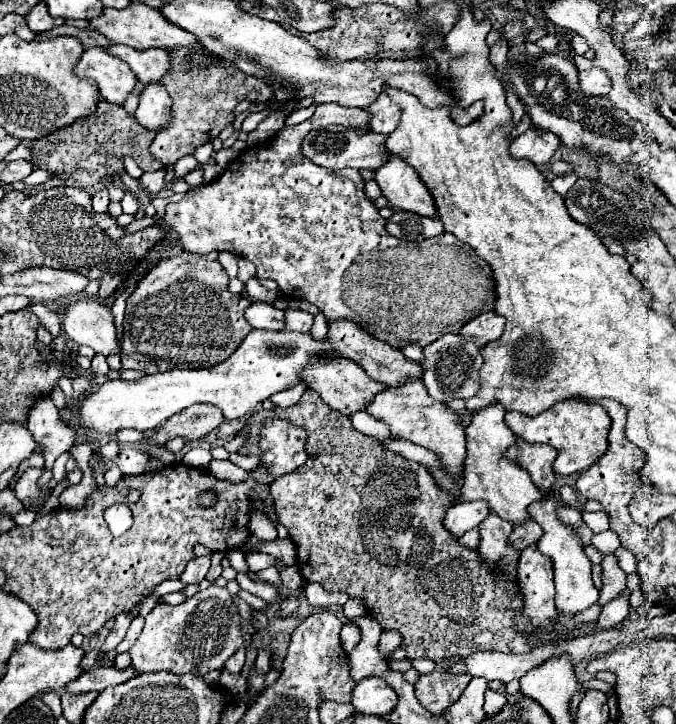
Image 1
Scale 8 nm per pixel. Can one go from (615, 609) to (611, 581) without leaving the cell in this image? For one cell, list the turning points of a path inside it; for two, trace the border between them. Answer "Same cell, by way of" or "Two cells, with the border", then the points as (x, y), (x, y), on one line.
Two cells, with the border (601, 605), (607, 604), (608, 602), (610, 602), (610, 600), (616, 598), (616, 596), (618, 596), (620, 592), (623, 592), (627, 588)

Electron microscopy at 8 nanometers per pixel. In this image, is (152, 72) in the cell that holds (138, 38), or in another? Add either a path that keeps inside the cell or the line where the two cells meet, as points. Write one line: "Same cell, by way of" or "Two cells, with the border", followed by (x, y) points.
Two cells, with the border (113, 45), (129, 46), (130, 48), (139, 51), (149, 50), (150, 48), (159, 48), (169, 53)

